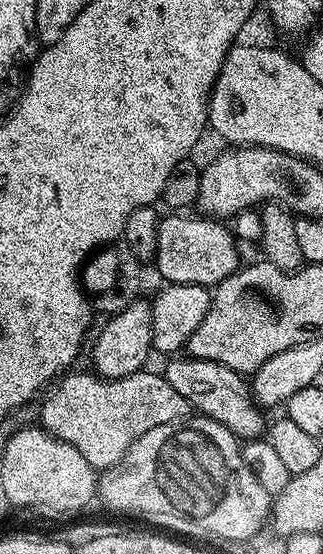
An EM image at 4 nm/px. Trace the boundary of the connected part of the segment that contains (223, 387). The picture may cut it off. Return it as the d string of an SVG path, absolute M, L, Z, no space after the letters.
M176 355L169 361L172 362L162 369L162 376L197 414L222 423L238 439L260 439L265 436L265 414L261 406L253 401L249 382L241 374L230 371L230 367L222 367L222 363L187 355Z

